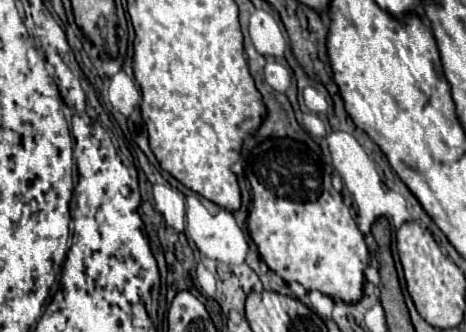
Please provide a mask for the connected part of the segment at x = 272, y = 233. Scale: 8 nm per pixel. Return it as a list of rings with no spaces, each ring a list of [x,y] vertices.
[[[268,138],[262,144],[258,144],[252,154],[254,154],[256,160],[246,162],[246,176],[248,176],[250,186],[252,186],[252,208],[250,208],[250,214],[248,214],[248,232],[250,232],[250,238],[254,240],[254,244],[258,246],[258,252],[260,252],[262,260],[284,282],[300,282],[306,290],[318,290],[318,292],[322,292],[322,294],[326,294],[330,298],[338,298],[338,300],[344,300],[344,302],[360,300],[362,286],[364,286],[364,268],[368,266],[368,248],[364,244],[364,234],[358,230],[358,226],[354,222],[354,216],[352,216],[350,208],[344,204],[340,192],[336,192],[332,188],[332,184],[326,184],[326,180],[324,180],[324,166],[320,162],[320,156],[314,150],[310,150],[306,144],[296,142],[292,138]]]

